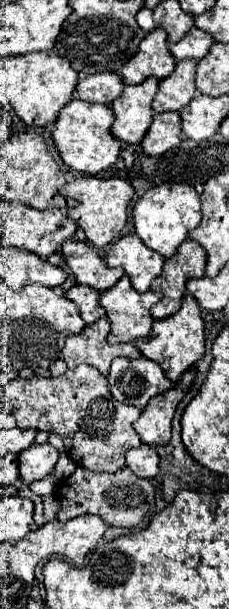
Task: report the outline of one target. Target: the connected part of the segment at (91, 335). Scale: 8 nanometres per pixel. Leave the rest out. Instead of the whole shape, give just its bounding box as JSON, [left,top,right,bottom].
[63,317,141,375]

